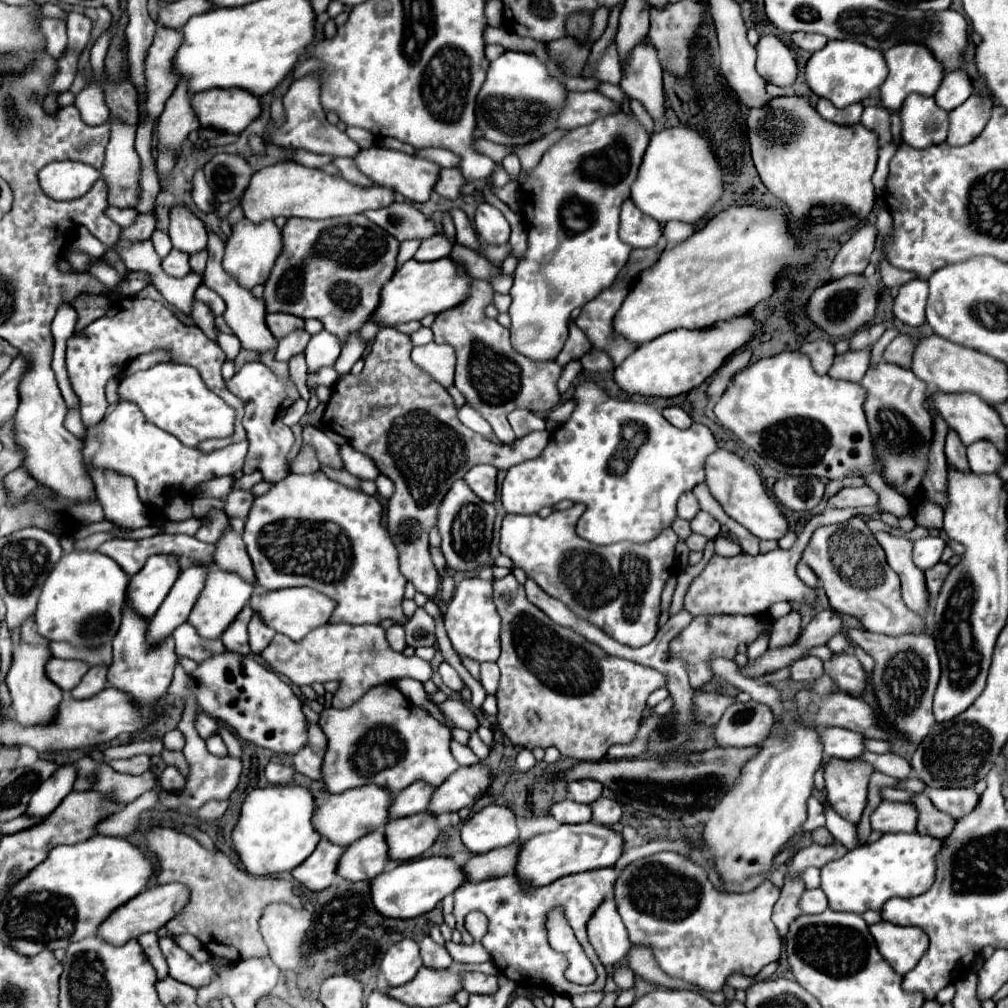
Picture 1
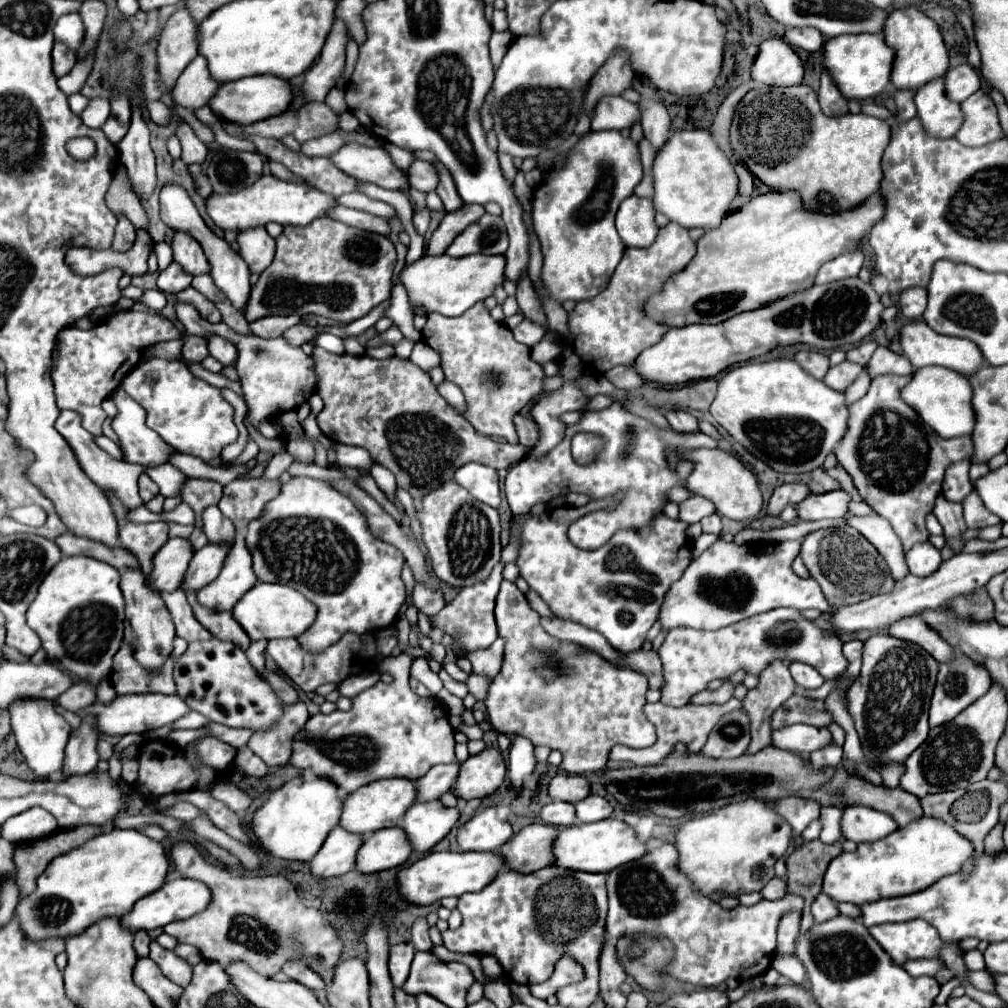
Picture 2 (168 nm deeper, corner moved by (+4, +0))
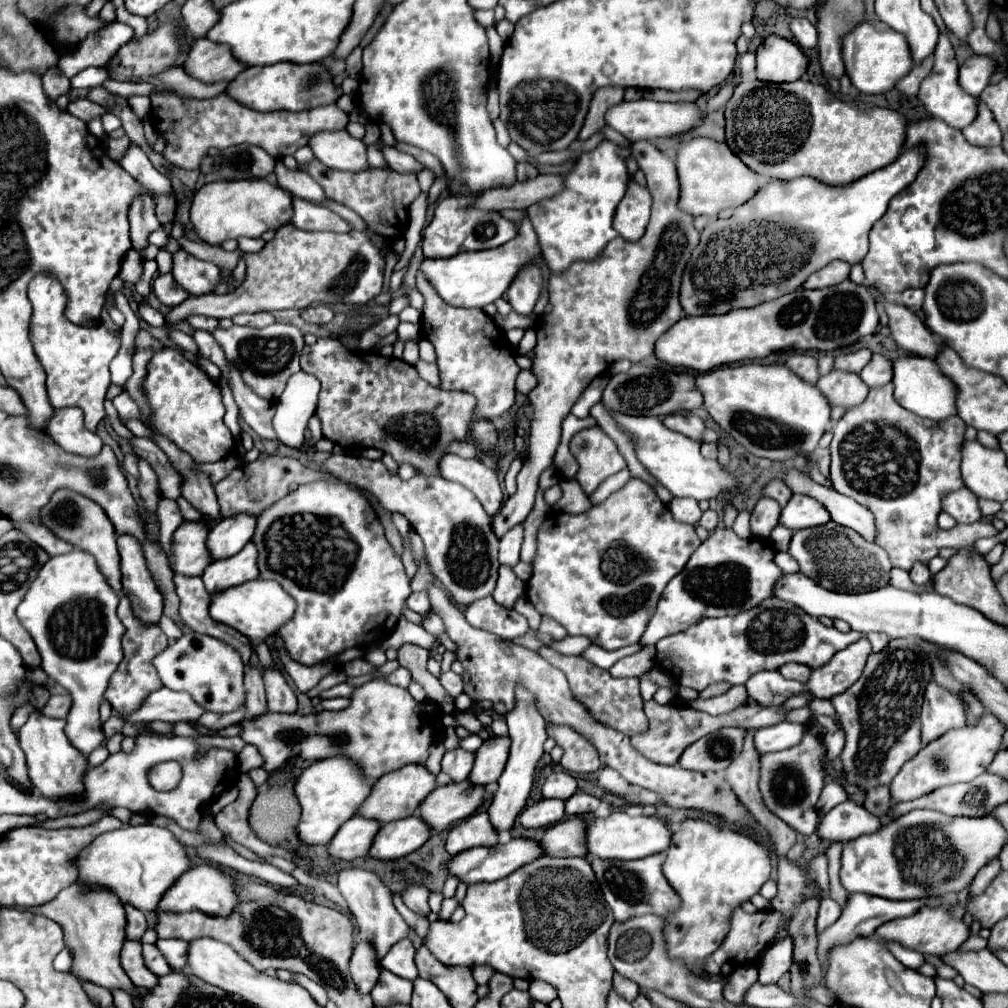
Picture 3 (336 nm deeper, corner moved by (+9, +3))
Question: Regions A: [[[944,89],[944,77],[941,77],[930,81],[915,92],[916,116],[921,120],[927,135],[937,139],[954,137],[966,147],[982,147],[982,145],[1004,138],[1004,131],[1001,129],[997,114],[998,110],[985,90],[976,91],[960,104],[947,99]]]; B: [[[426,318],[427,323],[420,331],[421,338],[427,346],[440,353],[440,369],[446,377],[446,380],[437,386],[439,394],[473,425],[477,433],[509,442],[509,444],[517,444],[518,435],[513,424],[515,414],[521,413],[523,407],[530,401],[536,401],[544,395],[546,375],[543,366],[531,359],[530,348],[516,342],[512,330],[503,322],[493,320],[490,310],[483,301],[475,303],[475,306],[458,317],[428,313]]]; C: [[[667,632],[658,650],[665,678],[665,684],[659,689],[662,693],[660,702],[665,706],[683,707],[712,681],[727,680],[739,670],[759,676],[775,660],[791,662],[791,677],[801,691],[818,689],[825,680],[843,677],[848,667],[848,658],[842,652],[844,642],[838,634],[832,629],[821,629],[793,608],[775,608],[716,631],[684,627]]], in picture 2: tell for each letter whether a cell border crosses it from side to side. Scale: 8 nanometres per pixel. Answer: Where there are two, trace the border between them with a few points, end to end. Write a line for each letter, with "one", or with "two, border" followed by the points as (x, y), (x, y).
A: two, border (960, 104), (962, 121), (954, 136)
B: two, border (446, 380), (450, 380), (462, 392), (467, 408), (465, 411), (466, 417)
C: two, border (791, 662), (800, 661), (810, 664), (825, 679)

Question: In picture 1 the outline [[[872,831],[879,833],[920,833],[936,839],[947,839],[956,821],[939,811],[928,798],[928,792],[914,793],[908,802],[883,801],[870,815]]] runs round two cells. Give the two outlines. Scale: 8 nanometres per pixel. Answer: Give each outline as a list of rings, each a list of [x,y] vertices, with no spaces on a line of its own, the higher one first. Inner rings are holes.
[[[928,792],[914,793],[908,801],[917,811],[916,833],[929,835],[936,839],[947,839],[955,828],[956,821],[939,811],[928,798]]]
[[[883,801],[870,815],[872,831],[879,833],[916,832],[917,811],[909,802]]]

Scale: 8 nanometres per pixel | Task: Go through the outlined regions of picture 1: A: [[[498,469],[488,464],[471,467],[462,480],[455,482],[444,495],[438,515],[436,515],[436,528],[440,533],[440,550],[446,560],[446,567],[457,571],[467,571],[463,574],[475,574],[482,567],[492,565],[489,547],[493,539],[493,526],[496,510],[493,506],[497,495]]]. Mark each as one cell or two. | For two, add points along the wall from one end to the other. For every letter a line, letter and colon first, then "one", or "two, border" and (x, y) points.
A: two, border (461, 480), (483, 500), (492, 504)

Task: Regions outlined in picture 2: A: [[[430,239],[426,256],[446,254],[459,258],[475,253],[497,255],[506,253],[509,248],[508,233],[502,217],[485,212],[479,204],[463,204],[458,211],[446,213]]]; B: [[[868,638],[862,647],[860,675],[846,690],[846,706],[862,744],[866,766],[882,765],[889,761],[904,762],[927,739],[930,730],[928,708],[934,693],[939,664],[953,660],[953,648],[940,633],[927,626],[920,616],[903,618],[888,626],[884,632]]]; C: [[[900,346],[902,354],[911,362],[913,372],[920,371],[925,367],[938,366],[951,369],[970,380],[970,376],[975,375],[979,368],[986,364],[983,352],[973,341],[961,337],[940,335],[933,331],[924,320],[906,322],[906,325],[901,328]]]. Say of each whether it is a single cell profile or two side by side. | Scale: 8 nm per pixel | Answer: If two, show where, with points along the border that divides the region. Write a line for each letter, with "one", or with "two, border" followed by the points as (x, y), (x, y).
A: two, border (485, 213), (471, 222), (448, 245), (444, 251), (445, 253)
B: two, border (884, 631), (891, 636), (916, 642), (938, 664)
C: one

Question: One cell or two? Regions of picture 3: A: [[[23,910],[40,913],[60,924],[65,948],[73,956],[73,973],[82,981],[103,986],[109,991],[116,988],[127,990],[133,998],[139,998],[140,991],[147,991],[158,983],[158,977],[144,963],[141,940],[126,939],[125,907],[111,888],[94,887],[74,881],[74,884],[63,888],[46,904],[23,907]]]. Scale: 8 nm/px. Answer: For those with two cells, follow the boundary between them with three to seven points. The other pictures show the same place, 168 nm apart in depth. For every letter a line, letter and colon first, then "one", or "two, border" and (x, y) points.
A: two, border (125, 938), (120, 950), (120, 965), (129, 980), (140, 990)

